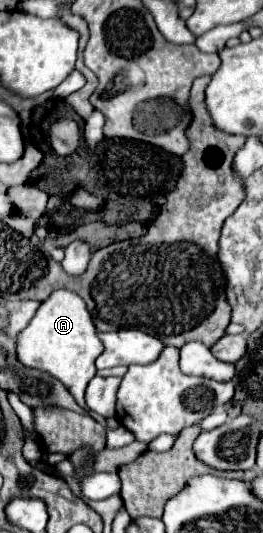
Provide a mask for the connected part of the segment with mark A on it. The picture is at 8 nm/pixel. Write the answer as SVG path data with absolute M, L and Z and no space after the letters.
M56 290L40 304L32 322L18 334L16 356L24 366L48 372L50 376L64 382L76 402L86 408L84 390L96 374L94 360L98 354L102 354L102 342L96 338L94 330L96 328L84 300L76 296L76 292Z

